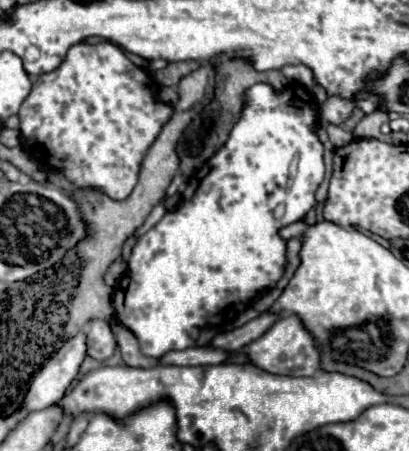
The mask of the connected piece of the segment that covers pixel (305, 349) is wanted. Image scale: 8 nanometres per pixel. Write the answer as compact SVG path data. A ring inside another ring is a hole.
M282 315L276 323L256 341L248 343L244 349L248 363L258 367L260 371L272 375L292 375L292 377L312 377L320 367L320 351L314 347L310 333L304 329L296 315Z

